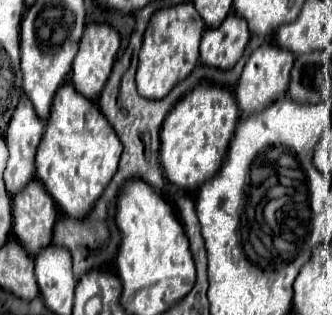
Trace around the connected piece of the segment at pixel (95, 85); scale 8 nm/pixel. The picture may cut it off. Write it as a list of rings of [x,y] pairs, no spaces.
[[[88,25],[80,41],[80,51],[72,67],[72,85],[84,97],[96,101],[110,77],[116,53],[120,49],[120,35],[110,25]]]

